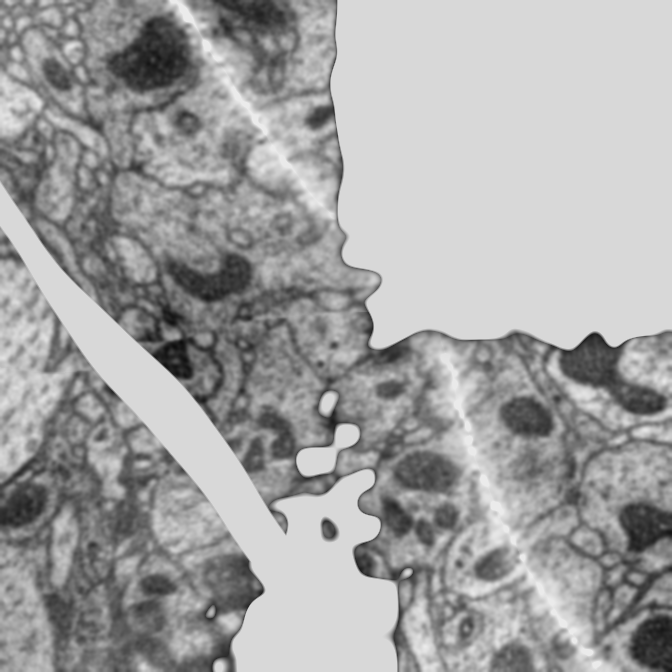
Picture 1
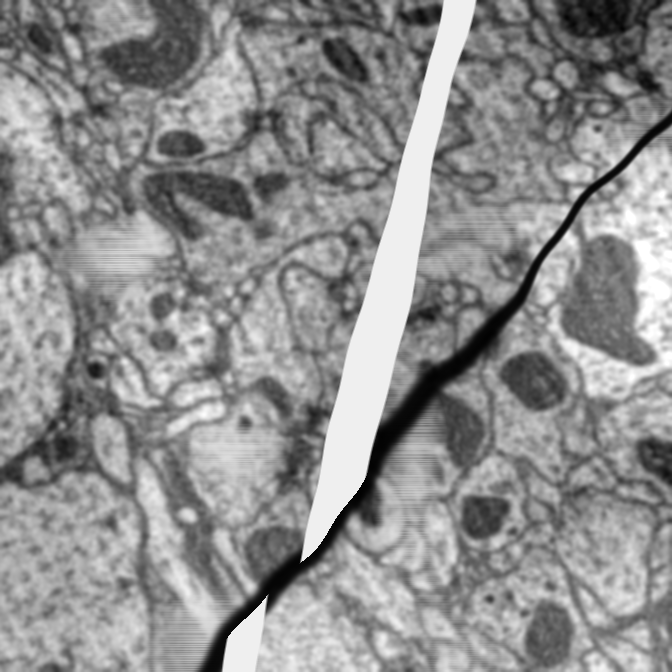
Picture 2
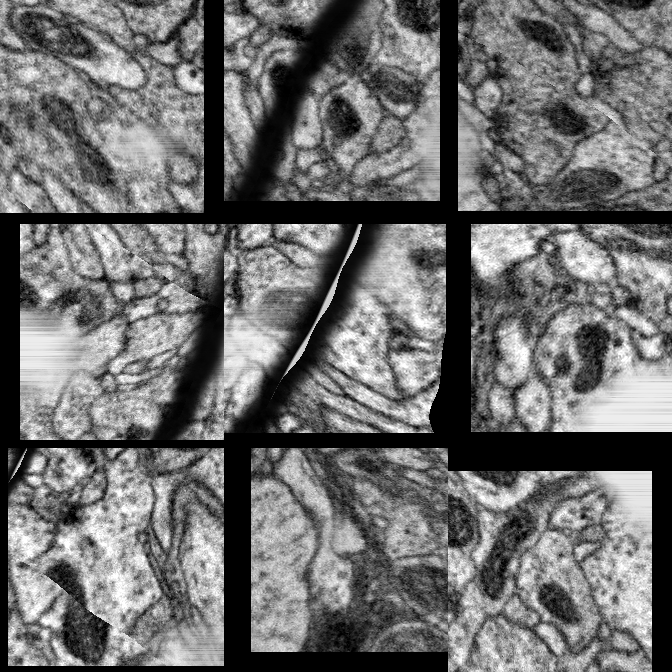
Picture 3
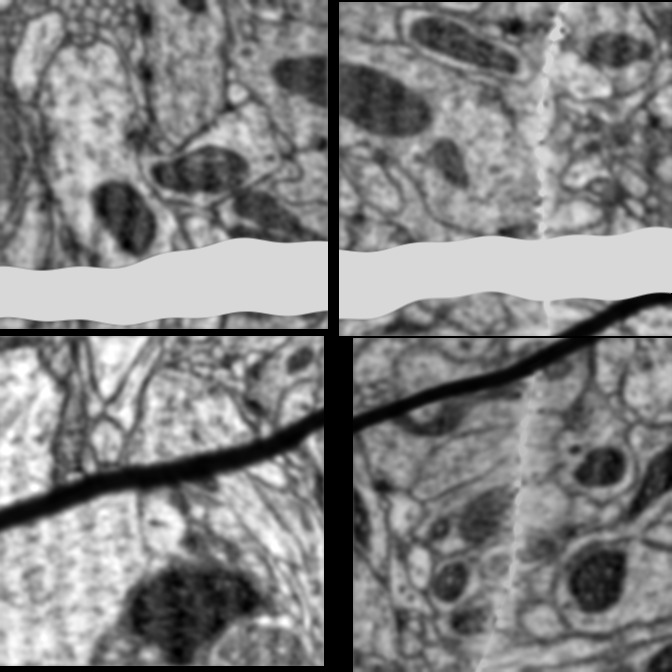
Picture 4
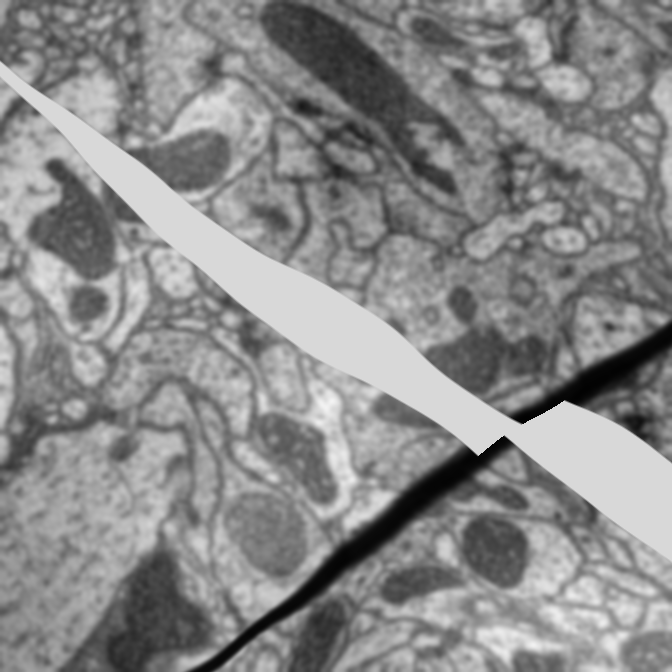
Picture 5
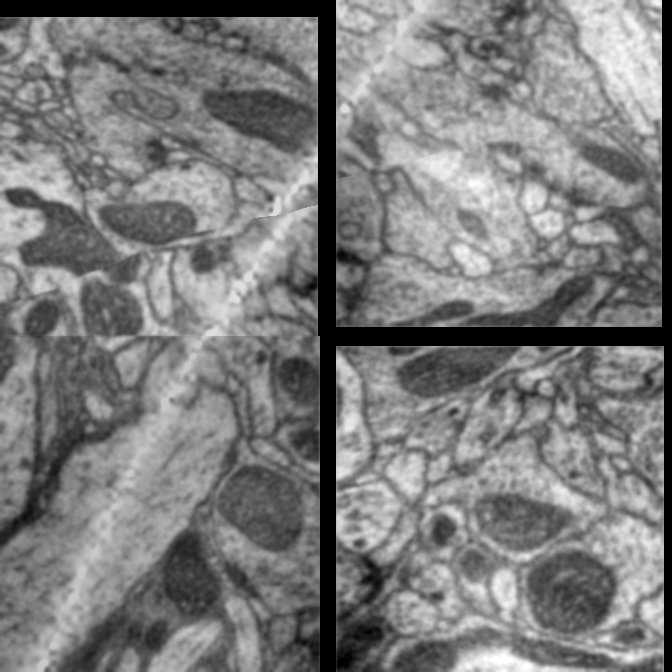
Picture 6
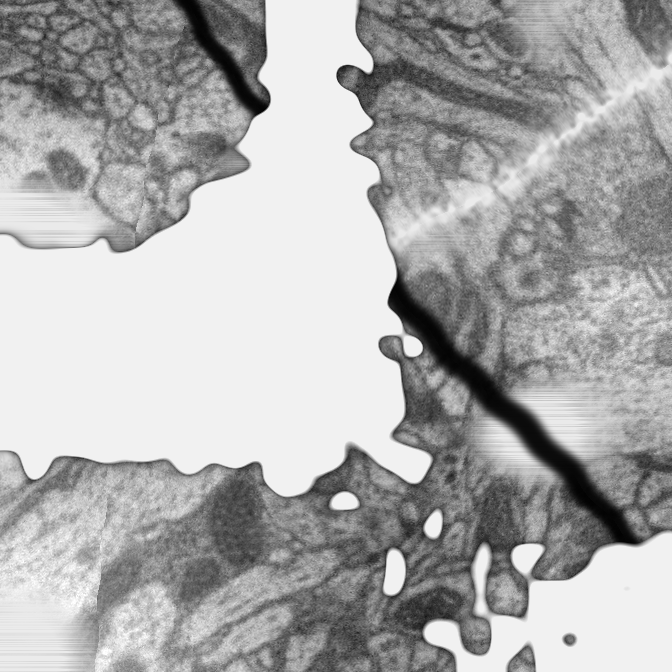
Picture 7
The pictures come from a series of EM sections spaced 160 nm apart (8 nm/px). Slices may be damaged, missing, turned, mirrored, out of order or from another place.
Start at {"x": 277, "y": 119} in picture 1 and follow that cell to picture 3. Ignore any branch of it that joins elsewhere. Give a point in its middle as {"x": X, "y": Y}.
{"x": 85, "y": 261}

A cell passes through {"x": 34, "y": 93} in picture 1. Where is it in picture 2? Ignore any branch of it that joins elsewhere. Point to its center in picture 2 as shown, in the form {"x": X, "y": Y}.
{"x": 16, "y": 114}

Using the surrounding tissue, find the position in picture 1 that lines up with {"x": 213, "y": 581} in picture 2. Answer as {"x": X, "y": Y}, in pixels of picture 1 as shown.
{"x": 142, "y": 603}

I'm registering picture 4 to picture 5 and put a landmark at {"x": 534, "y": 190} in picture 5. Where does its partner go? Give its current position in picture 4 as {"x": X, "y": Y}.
{"x": 564, "y": 191}

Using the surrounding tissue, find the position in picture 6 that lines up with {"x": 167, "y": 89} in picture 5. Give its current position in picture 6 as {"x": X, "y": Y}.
{"x": 126, "y": 159}

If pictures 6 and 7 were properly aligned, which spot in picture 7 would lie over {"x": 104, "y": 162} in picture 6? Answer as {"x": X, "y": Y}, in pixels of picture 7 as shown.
{"x": 139, "y": 115}

